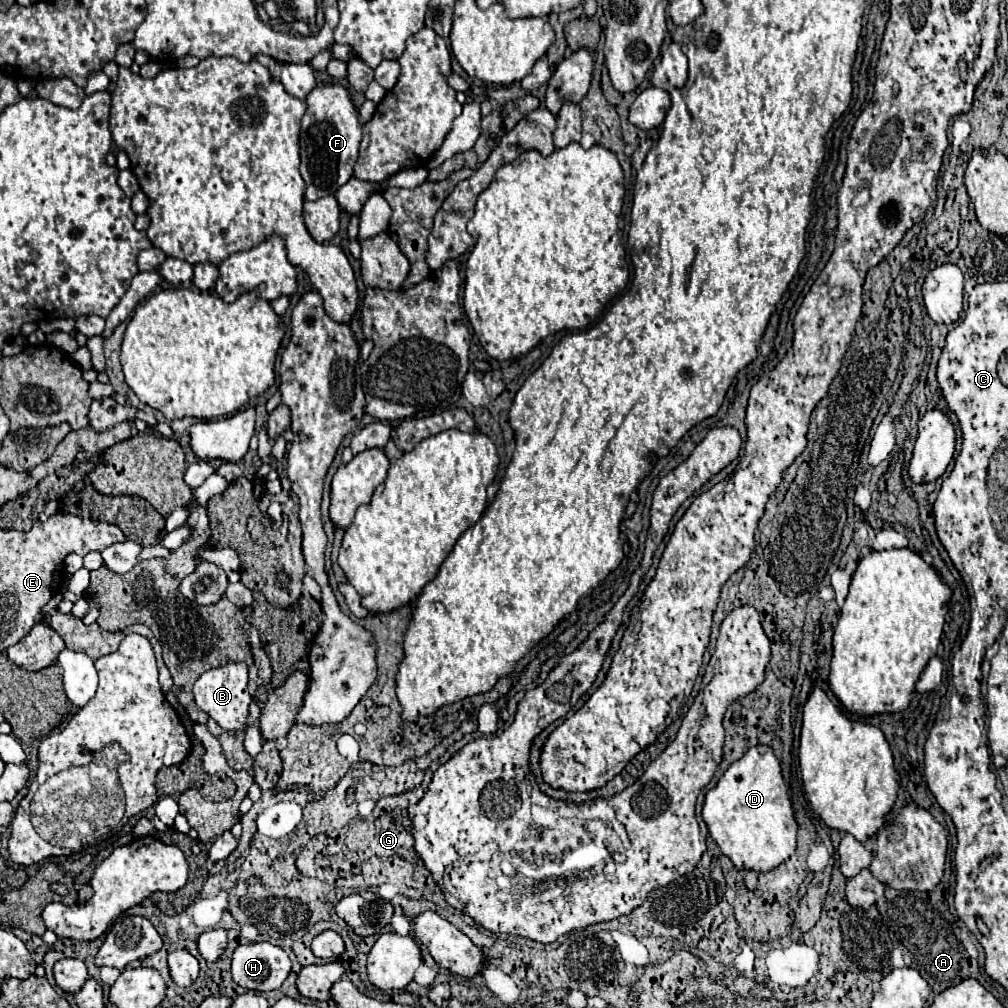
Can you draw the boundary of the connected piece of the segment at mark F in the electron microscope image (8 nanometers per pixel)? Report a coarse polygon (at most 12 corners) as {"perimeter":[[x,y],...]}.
{"perimeter":[[346,88],[306,98],[300,174],[306,200],[352,178],[362,124]]}

